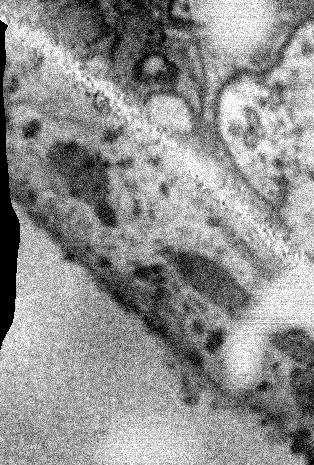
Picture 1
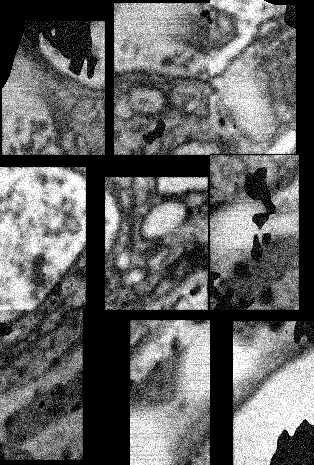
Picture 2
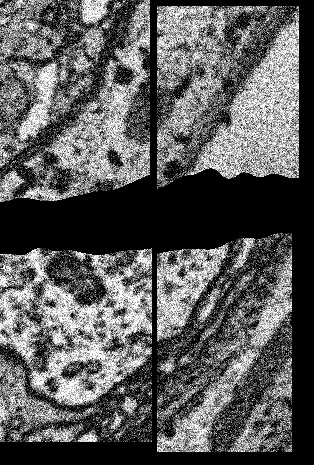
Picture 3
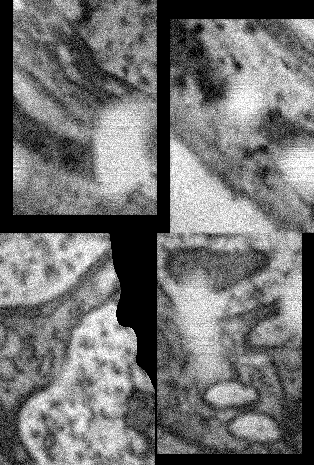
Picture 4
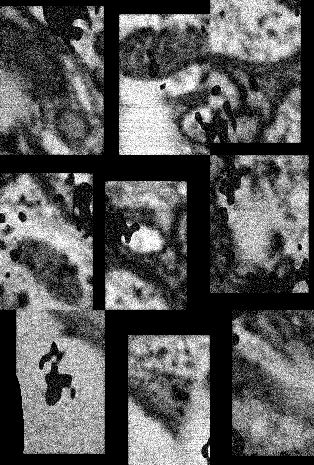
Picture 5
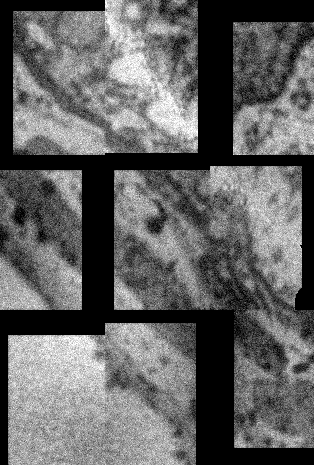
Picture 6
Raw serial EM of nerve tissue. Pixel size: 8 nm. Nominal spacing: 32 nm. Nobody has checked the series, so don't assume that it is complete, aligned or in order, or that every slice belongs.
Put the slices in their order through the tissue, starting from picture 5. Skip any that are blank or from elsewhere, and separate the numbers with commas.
5, 3, 1, 4, 2, 6

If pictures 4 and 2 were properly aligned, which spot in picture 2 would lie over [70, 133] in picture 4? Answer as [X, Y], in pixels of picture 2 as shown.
[55, 382]

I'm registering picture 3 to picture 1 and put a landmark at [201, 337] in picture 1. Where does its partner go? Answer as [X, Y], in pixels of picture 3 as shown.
[283, 416]

